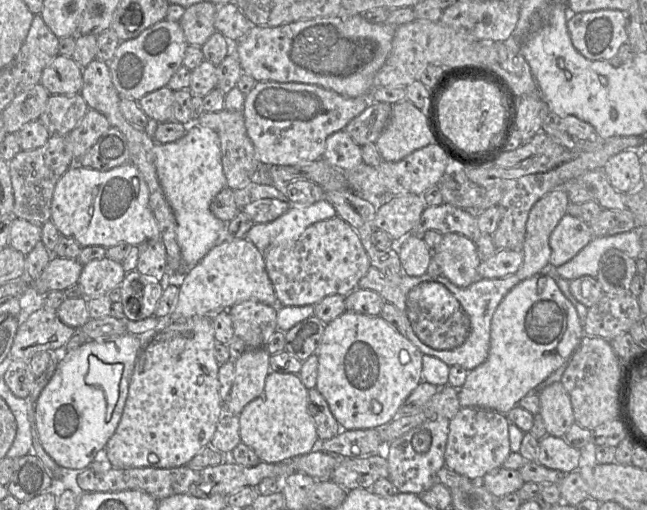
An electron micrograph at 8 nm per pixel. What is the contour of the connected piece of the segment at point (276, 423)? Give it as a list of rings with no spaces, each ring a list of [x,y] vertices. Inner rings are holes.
[[[270,371],[269,375],[266,378],[264,392],[255,400],[251,401],[242,412],[239,414],[240,421],[240,437],[241,442],[252,448],[262,462],[266,463],[279,463],[287,460],[291,460],[292,458],[299,457],[316,449],[320,443],[316,426],[314,420],[309,412],[309,389],[305,387],[302,383],[299,374],[291,374],[291,373],[280,373],[280,372],[272,372]]]

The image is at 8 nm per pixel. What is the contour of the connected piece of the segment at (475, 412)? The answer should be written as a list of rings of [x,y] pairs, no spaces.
[[[477,407],[461,408],[449,422],[445,466],[473,481],[481,481],[487,473],[501,467],[511,453],[509,424],[505,414]]]

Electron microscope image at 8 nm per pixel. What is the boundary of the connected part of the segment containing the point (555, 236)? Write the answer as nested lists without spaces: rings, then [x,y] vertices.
[[[566,214],[555,227],[549,238],[550,267],[561,266],[575,257],[594,235],[589,223]]]

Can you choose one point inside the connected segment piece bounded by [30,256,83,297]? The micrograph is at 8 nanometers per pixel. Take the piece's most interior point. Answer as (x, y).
(60, 273)

